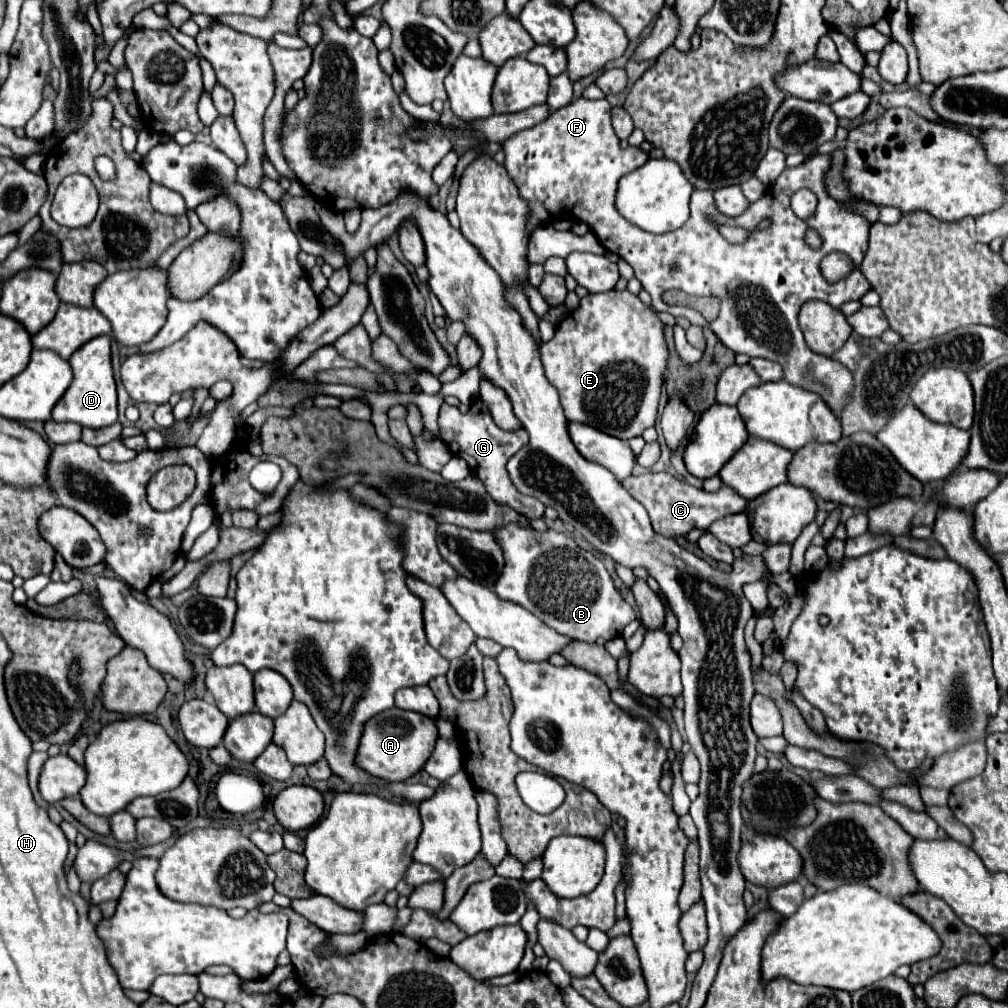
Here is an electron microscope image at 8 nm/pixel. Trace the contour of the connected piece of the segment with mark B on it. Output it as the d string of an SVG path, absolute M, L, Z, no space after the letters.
M508 523L508 527L498 527L492 535L504 551L504 571L494 583L494 593L532 611L560 635L588 643L596 639L608 641L618 637L636 619L632 605L614 587L604 563L582 549L568 533L556 529L536 531L532 527L520 527L520 523Z

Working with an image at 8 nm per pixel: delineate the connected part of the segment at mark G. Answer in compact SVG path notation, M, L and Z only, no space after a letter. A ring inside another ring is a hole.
M478 399L468 413L460 413L458 407L450 407L450 405L442 405L440 409L440 439L448 445L450 453L464 459L470 467L470 471L482 479L482 483L486 485L486 491L492 495L494 501L498 503L506 503L510 505L512 509L516 509L518 513L524 513L526 517L532 517L532 519L540 519L544 515L544 505L538 501L538 499L532 499L528 495L520 495L520 491L516 491L516 487L512 485L510 481L510 475L506 471L506 463L508 459L520 449L520 447L526 447L528 445L528 433L526 429L520 429L520 431L502 431L500 427L494 425L486 405Z

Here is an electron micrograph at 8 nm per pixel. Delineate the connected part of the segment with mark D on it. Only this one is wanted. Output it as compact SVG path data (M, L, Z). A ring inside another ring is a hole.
M100 335L96 339L90 339L70 357L70 365L74 369L74 381L68 387L68 391L62 395L62 399L56 403L52 419L72 421L92 429L116 423L118 411L116 411L116 383L112 377L112 363L110 363L110 335L104 337Z

